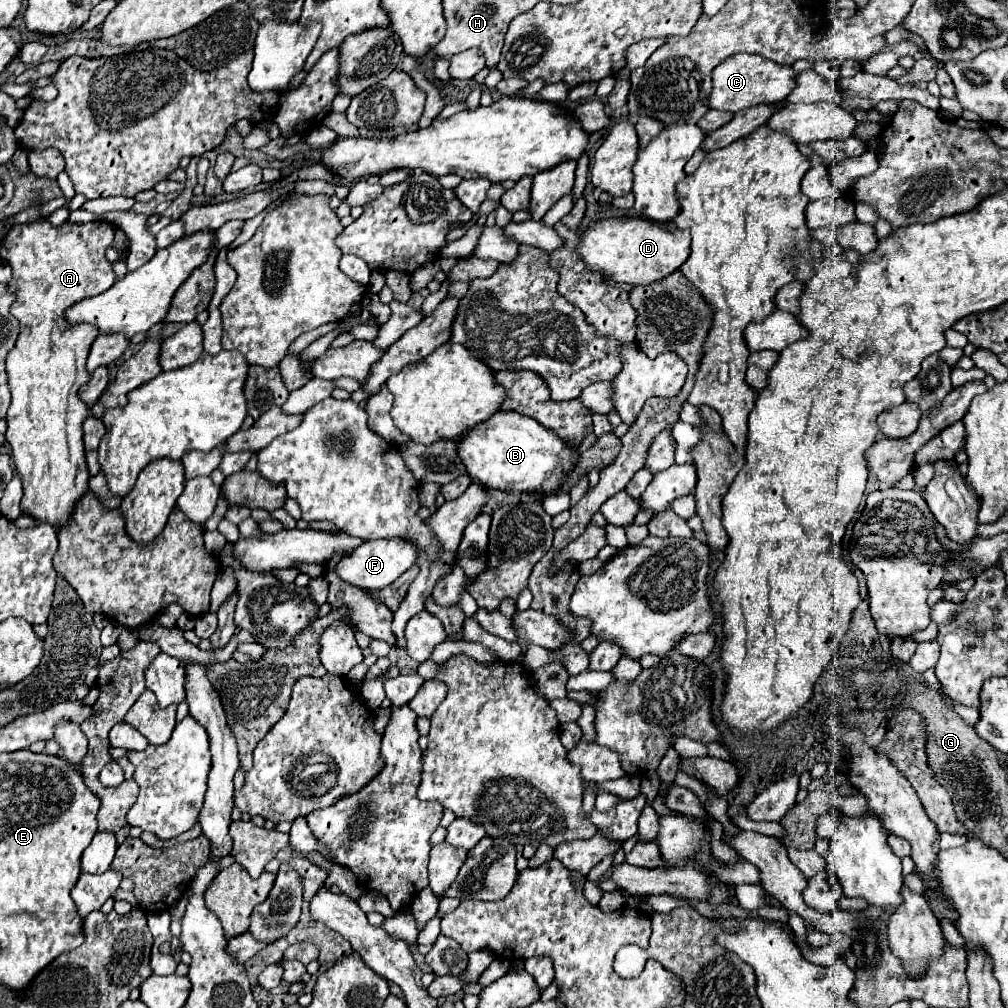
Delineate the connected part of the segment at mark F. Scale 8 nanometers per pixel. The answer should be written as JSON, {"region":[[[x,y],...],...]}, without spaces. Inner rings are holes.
{"region":[[[389,538],[389,540],[367,540],[365,544],[361,544],[357,550],[353,550],[351,554],[343,556],[337,566],[335,566],[335,574],[357,586],[357,588],[385,588],[391,582],[395,582],[407,568],[413,566],[415,558],[415,548],[413,544],[401,540],[401,538]]]}

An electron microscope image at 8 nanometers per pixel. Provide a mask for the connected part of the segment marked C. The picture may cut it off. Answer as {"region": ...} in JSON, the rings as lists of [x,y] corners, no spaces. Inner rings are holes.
{"region":[[[755,54],[729,56],[727,62],[721,62],[713,70],[713,92],[709,96],[709,106],[715,110],[739,112],[761,102],[781,102],[793,90],[795,76],[797,72],[791,66],[777,66],[775,62],[769,62],[767,58]]]}

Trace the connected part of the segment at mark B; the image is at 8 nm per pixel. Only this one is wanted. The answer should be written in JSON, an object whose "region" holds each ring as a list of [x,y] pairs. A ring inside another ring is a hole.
{"region":[[[497,410],[491,418],[473,426],[471,434],[465,434],[457,442],[457,454],[461,454],[461,462],[465,462],[465,470],[473,480],[479,480],[487,488],[505,492],[557,490],[561,486],[561,478],[573,470],[579,458],[575,448],[537,424],[537,420],[503,410]]]}

